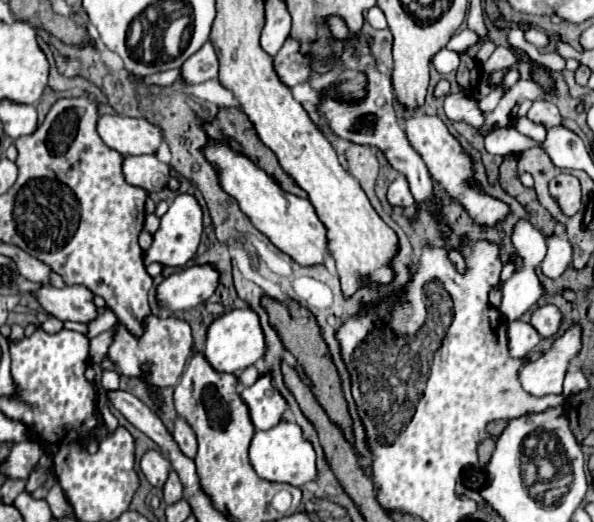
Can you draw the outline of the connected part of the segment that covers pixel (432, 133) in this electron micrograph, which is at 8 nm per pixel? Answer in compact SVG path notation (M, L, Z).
M408 114L404 116L404 130L406 134L414 134L414 150L422 156L422 160L426 162L432 178L458 202L462 204L468 214L482 226L492 228L496 222L504 220L504 216L508 214L508 206L500 200L494 200L492 196L484 194L482 190L478 190L476 186L470 184L472 178L472 164L470 158L464 154L464 150L460 148L458 140L448 132L446 124L438 118L438 116L428 116L428 114Z

